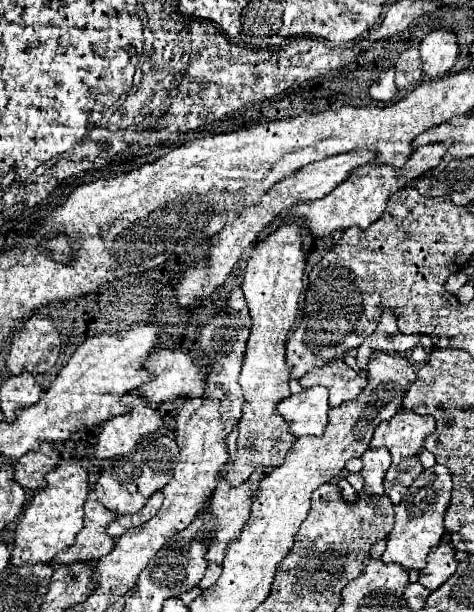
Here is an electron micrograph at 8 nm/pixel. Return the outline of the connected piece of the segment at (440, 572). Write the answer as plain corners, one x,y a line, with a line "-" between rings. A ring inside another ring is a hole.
442,542
440,546
436,546
432,550
432,554
428,556
426,568
420,570
418,582
432,592
436,588
440,588
456,572
458,562
456,562
454,554
456,554
456,550
448,542

